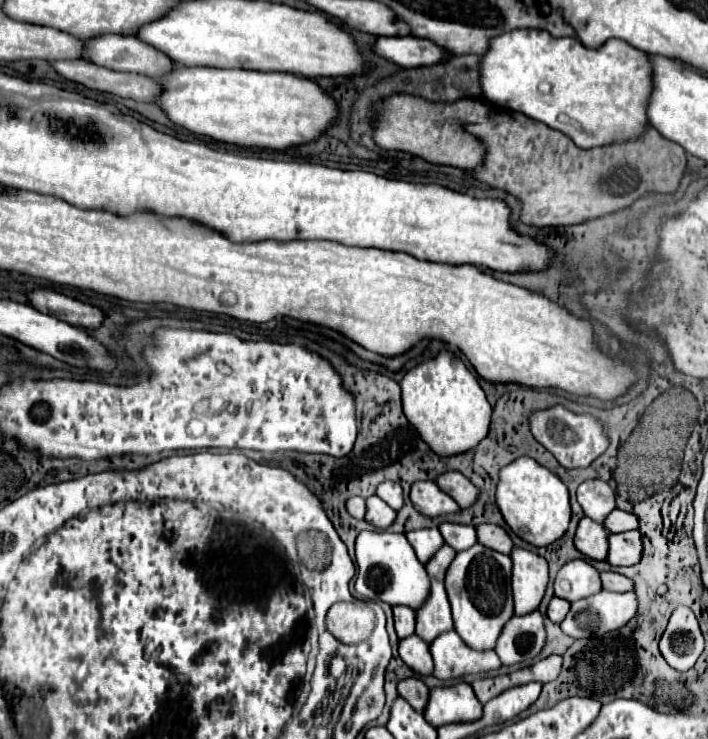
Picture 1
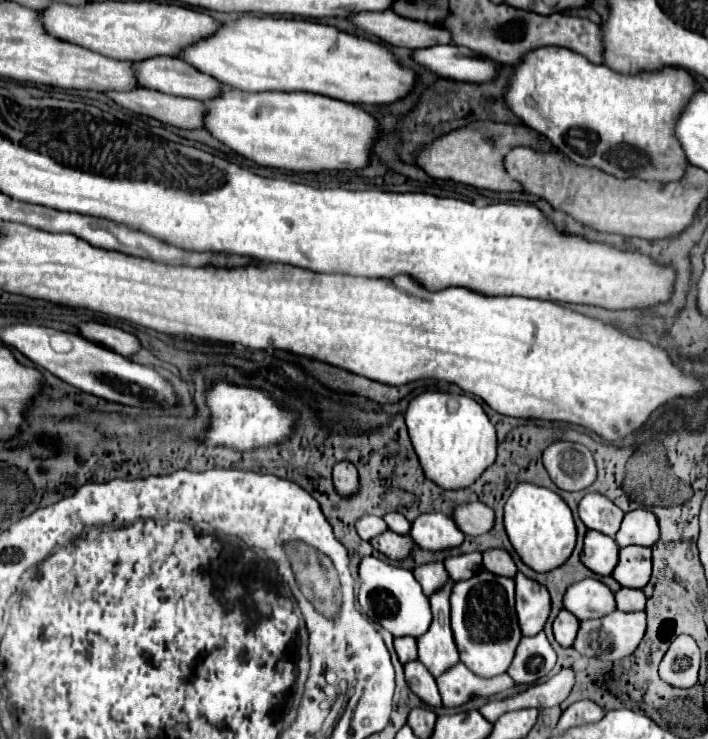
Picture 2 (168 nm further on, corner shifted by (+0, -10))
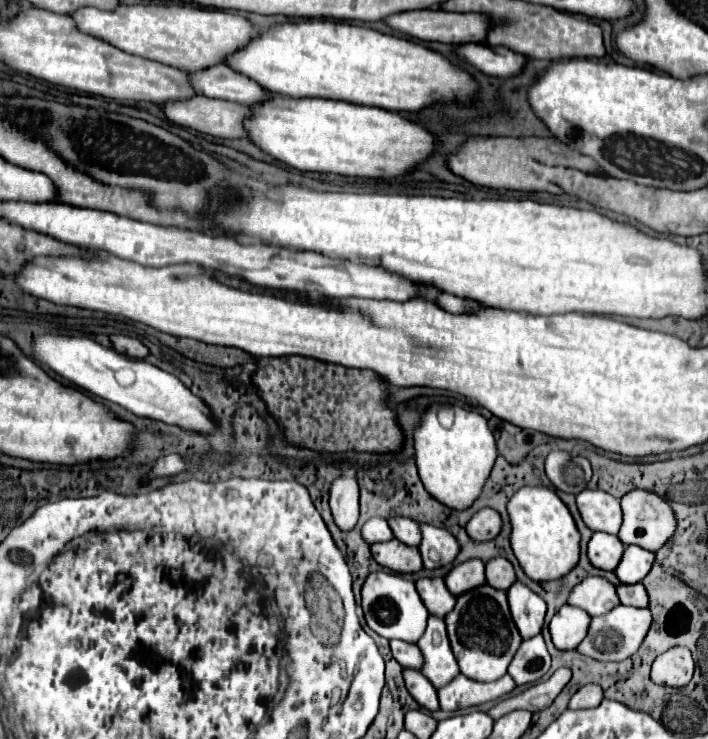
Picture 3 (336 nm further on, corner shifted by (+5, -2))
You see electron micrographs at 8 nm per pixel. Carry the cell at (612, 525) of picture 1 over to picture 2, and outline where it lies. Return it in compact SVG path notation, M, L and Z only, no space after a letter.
M643 508L627 512L615 540L621 548L623 546L647 546L647 548L651 548L659 540L657 516L649 510L643 510Z

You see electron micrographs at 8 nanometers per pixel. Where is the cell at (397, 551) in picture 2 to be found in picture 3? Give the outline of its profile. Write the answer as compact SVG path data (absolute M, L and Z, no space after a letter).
M398 538L386 540L386 542L374 542L372 546L374 560L390 570L396 572L416 572L422 568L422 558L418 548L402 544Z

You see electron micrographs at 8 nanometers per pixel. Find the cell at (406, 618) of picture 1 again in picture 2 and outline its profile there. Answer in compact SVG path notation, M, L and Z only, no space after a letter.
M411 636L397 638L395 640L395 650L397 650L397 656L399 656L401 664L417 660L417 640L411 638Z

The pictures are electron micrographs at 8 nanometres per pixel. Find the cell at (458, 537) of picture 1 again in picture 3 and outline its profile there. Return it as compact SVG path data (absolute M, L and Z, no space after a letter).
M470 558L458 566L452 566L452 570L446 574L444 582L456 596L460 592L466 592L468 588L474 588L476 584L484 584L484 562L478 558Z

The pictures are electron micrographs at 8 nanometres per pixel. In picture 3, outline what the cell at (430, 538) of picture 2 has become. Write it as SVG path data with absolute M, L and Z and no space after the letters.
M422 522L420 534L422 534L422 542L420 542L418 550L422 554L424 568L430 570L430 568L452 564L452 560L456 558L456 554L460 550L460 544L448 530Z

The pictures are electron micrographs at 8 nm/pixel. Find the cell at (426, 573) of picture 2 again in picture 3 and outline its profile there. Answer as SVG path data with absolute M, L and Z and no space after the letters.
M420 578L416 582L416 590L420 592L426 608L438 616L446 616L448 610L452 610L456 604L456 596L448 590L442 578Z

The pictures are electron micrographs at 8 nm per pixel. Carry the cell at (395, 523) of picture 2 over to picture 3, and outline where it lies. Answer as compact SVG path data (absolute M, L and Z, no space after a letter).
M392 516L388 518L388 524L400 542L412 544L412 546L420 544L420 530L418 530L420 526L416 520L408 520L404 516Z

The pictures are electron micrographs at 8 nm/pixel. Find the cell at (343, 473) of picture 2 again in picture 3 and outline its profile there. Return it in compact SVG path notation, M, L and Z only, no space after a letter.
M340 474L330 486L330 508L334 522L342 530L354 528L358 522L358 480L350 474Z

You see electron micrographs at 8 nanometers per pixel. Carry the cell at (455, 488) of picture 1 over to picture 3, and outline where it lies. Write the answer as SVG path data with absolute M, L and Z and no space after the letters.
M492 508L478 510L466 524L466 532L472 540L492 540L502 528L500 514Z

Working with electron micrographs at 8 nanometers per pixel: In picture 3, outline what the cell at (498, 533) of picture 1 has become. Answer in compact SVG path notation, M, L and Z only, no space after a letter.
M490 558L486 562L486 582L492 584L492 588L500 588L506 590L508 586L512 586L516 580L514 568L506 558Z

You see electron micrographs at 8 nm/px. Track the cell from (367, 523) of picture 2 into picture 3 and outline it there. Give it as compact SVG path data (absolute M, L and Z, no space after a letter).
M370 518L364 526L362 526L362 538L372 544L374 540L390 540L394 534L388 528L388 522L384 518Z

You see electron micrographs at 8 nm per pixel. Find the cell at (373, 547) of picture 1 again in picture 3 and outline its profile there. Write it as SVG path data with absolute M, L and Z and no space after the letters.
M376 570L366 576L362 586L362 610L366 624L388 640L398 638L406 642L416 642L424 634L428 620L428 608L418 596L414 582L398 572L386 572L386 570Z

